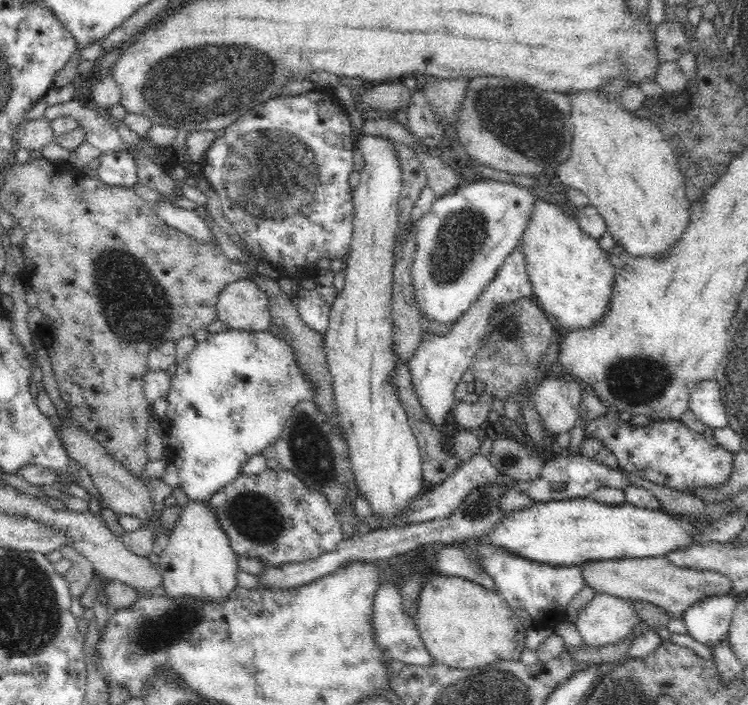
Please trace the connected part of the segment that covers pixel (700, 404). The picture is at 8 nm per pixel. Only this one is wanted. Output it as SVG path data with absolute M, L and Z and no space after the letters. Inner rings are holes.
M716 379L697 384L689 396L689 410L692 410L698 422L713 430L729 426L721 386Z

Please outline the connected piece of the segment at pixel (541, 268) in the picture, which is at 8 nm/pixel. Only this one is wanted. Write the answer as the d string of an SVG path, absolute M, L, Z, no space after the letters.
M541 199L522 234L526 269L544 314L552 315L568 333L598 327L607 316L614 295L616 269L597 239L584 234L577 220L555 202Z

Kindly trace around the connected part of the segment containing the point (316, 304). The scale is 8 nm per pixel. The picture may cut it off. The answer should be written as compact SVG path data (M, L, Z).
M302 287L297 292L295 303L304 324L324 336L329 328L332 306L328 302L324 302L315 289Z

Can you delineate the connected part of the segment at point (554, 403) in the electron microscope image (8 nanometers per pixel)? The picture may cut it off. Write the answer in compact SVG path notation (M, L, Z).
M572 375L542 376L534 388L534 406L546 429L557 436L576 424L583 384Z

